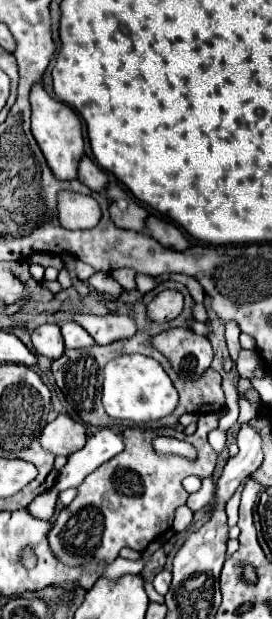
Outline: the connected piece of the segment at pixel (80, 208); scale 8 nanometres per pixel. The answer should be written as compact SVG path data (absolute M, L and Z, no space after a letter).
M75 191L59 193L59 225L63 229L89 229L99 223L101 211L95 199Z

